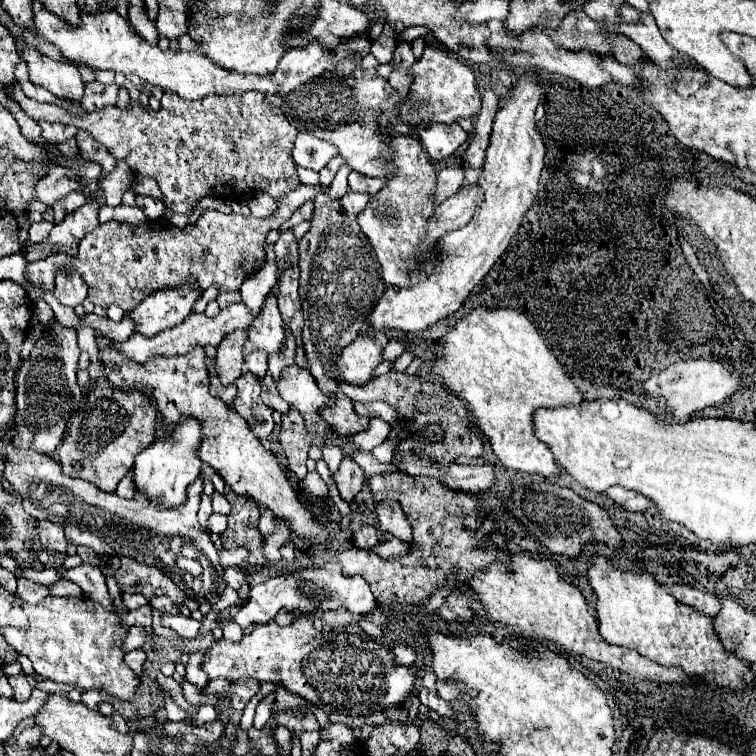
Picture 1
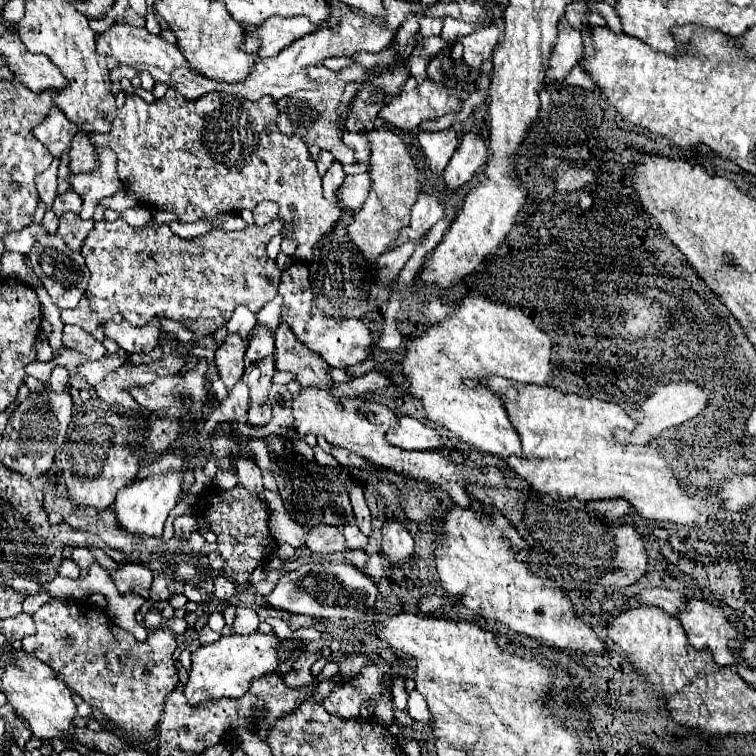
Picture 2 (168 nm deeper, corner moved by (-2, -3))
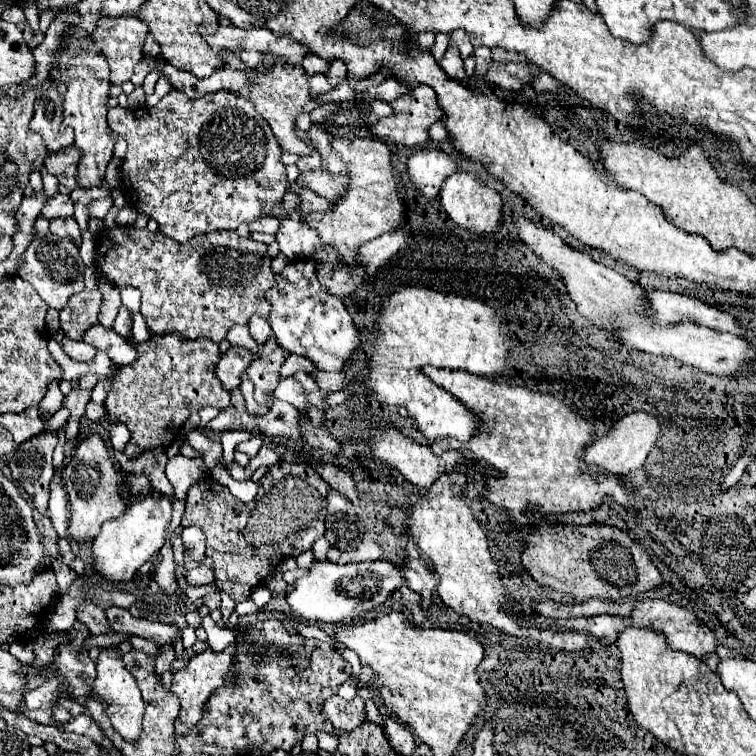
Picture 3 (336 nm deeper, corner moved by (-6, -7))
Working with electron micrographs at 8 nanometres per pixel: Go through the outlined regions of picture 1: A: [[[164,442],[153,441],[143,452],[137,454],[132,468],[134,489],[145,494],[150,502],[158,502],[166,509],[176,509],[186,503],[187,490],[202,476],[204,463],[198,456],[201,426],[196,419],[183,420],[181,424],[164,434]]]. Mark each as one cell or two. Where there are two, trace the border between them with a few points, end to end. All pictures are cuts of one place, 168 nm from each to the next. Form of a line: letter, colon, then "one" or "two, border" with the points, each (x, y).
A: one

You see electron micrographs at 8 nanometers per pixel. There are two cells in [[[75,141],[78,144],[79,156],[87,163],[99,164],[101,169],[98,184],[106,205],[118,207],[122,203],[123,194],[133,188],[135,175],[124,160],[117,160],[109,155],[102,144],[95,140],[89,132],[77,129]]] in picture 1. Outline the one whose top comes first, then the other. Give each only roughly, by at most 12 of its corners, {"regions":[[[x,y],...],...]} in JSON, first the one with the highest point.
{"regions":[[[77,129],[78,155],[100,166],[96,184],[114,170],[117,158],[85,130]],[[124,160],[100,181],[106,205],[118,207],[135,175]]]}

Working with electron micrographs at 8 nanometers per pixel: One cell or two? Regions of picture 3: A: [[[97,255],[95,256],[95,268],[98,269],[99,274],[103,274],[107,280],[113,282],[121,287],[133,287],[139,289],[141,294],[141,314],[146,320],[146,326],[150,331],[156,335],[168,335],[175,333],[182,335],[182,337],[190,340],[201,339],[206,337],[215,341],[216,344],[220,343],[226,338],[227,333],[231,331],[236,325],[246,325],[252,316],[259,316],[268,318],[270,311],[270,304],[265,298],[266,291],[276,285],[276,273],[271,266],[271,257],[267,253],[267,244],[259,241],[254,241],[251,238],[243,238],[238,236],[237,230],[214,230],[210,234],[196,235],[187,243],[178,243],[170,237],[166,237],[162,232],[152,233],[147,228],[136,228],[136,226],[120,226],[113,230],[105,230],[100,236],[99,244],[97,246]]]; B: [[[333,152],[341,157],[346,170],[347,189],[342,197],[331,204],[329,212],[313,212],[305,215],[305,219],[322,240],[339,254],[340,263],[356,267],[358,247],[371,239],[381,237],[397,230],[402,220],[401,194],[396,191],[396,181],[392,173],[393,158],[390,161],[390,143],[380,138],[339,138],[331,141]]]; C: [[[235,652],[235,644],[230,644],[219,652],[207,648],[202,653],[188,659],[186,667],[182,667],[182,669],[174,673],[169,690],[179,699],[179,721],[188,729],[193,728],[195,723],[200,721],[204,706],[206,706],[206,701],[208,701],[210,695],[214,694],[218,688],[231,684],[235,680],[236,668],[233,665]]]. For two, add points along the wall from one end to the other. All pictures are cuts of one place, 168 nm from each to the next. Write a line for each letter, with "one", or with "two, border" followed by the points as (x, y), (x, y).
A: one
B: one
C: one

